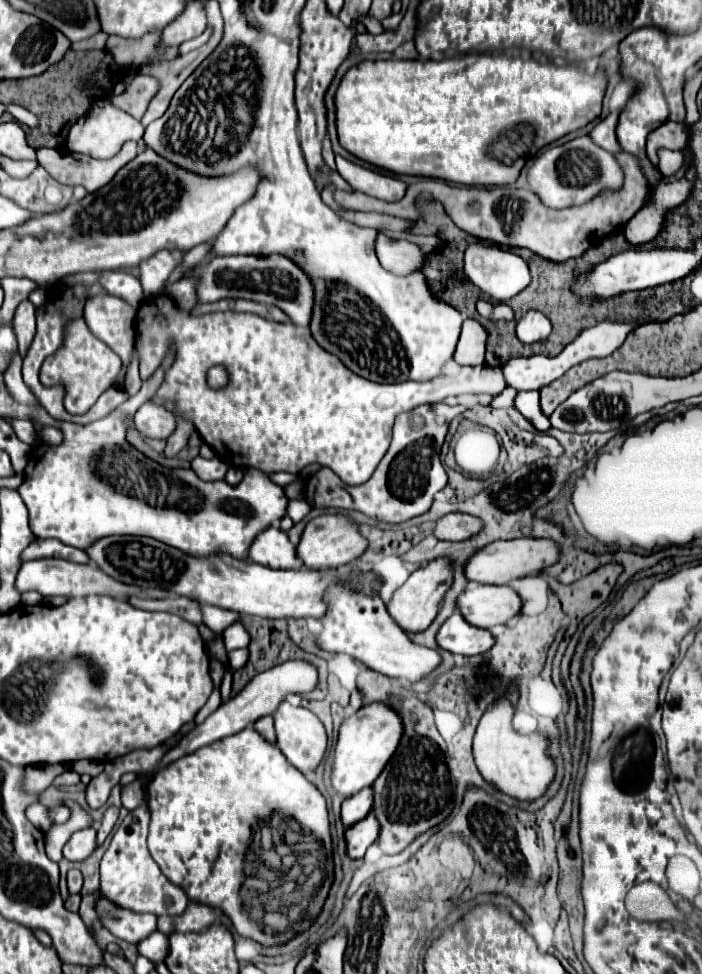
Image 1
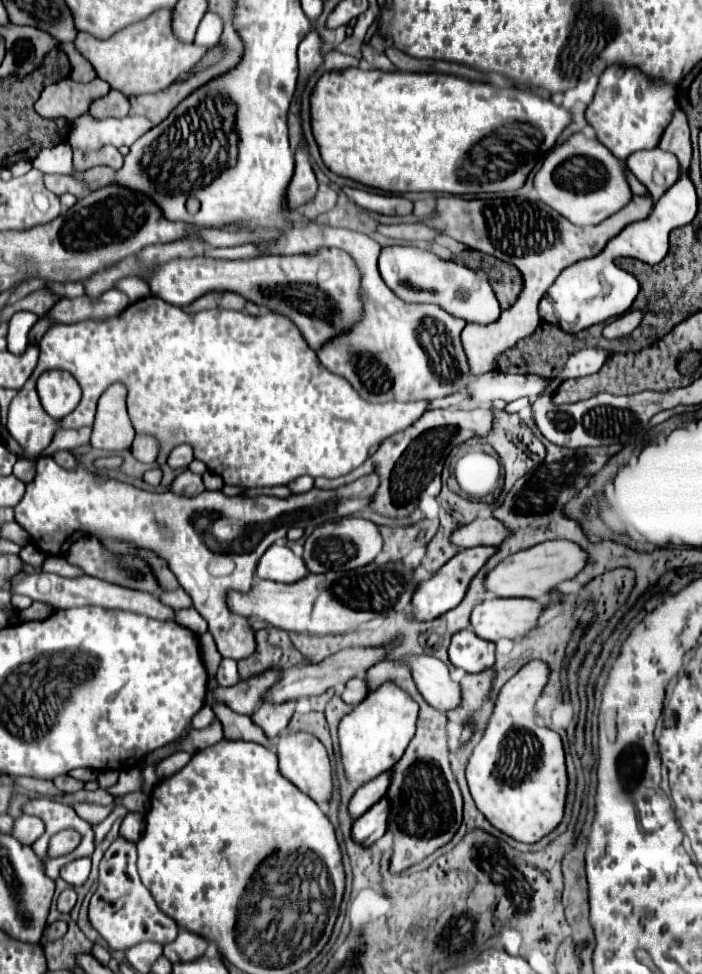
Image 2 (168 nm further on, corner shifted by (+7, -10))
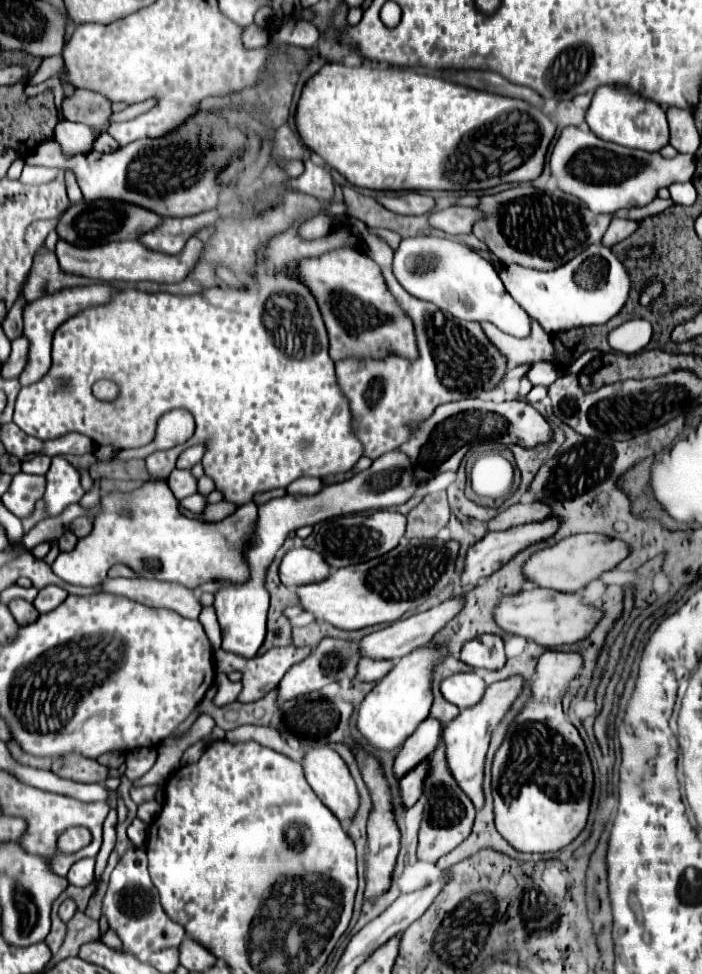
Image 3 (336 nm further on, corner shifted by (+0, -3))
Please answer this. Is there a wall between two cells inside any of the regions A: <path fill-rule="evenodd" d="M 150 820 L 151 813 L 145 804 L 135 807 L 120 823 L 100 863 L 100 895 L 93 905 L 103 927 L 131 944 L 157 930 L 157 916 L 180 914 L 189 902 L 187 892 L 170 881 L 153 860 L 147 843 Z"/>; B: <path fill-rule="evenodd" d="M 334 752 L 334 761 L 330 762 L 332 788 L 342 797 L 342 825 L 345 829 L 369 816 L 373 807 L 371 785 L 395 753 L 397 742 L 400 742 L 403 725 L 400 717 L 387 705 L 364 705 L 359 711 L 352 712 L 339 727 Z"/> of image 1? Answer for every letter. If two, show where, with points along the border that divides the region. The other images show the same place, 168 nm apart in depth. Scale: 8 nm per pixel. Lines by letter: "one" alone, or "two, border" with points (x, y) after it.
A: two, border (100, 894), (103, 893), (117, 904), (135, 909), (138, 912), (151, 912), (156, 916)
B: two, border (370, 788), (362, 788), (343, 799)

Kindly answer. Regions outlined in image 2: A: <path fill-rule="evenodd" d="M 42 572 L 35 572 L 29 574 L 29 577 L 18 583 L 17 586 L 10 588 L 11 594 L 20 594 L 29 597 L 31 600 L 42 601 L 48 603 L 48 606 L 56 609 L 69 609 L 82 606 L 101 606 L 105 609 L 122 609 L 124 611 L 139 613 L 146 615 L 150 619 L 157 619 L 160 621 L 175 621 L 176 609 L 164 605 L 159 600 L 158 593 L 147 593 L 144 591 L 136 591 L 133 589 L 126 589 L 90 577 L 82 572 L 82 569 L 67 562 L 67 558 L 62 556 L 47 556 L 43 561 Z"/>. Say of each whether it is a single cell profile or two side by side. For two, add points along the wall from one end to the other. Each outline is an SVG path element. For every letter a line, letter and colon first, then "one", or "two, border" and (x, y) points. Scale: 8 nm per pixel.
A: two, border (42, 572), (50, 572), (67, 578), (74, 578), (85, 574)

